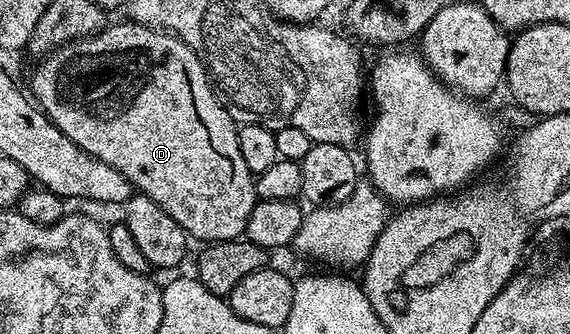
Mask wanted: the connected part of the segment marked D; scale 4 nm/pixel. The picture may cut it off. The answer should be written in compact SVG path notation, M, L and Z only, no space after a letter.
M109 23L108 27L102 29L98 35L76 40L65 48L57 48L54 54L43 57L37 63L40 65L32 72L31 99L38 105L40 111L54 122L54 126L58 126L58 130L62 130L62 134L70 138L70 142L86 150L86 154L90 154L96 160L106 162L106 166L114 166L114 170L118 170L118 174L126 177L139 195L154 198L154 202L158 202L158 206L162 206L162 210L166 210L166 214L170 214L170 218L174 218L174 222L178 222L178 226L182 226L182 230L187 232L193 241L241 239L247 233L248 219L258 199L256 182L252 172L246 170L242 149L238 146L236 133L238 125L230 118L230 114L224 109L224 103L217 96L208 69L204 67L198 54L194 54L194 50L190 50L186 42L182 42L171 32L166 32L163 28L148 28L144 24L123 23Z

